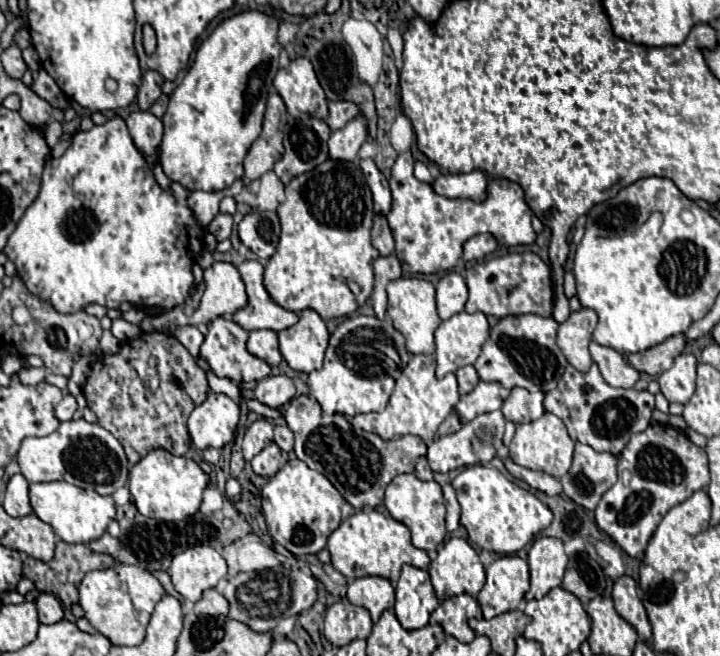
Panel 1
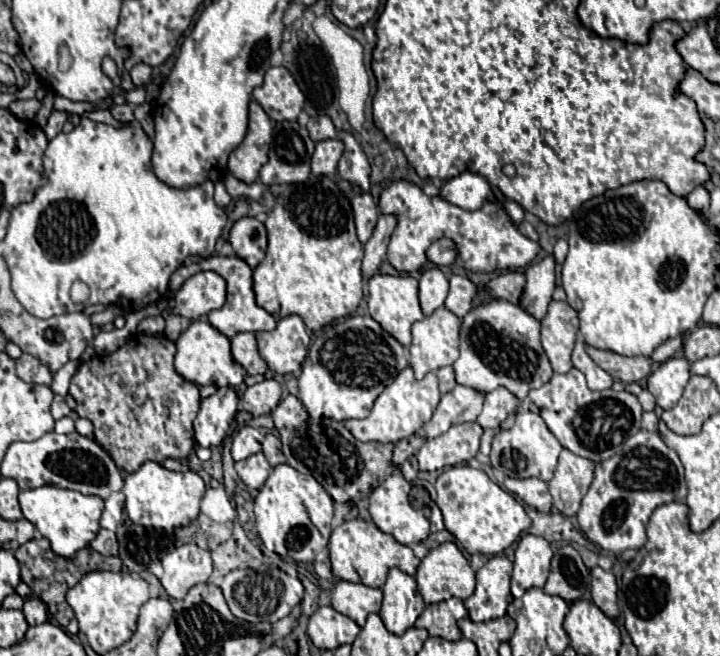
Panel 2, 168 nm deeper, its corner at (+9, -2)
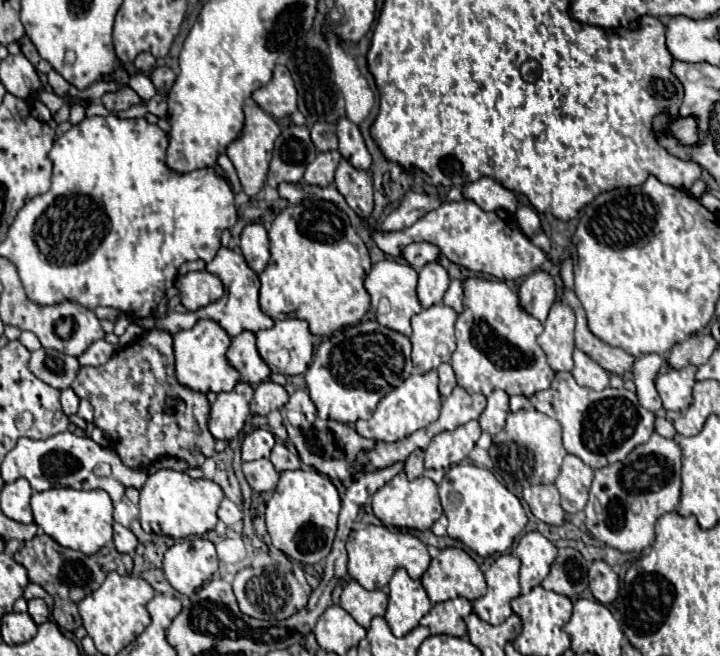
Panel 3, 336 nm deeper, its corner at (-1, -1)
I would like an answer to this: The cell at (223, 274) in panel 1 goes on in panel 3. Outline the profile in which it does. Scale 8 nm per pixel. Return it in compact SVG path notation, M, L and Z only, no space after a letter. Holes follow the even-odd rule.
M192 271L192 273L180 275L176 279L176 287L180 289L182 305L188 311L206 307L208 303L214 303L224 295L222 281L208 271Z

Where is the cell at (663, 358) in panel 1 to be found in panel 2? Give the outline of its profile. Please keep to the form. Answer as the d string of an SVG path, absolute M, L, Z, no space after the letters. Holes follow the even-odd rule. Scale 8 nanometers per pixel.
M586 346L586 350L588 350L590 358L602 370L606 370L616 380L622 380L624 384L640 382L642 378L648 378L650 372L652 372L652 358L648 358L648 356L626 358L626 356L620 356L616 352L598 350L598 348L592 348L592 346Z

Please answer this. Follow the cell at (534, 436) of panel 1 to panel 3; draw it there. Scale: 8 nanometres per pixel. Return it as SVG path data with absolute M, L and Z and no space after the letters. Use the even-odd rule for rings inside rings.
M522 409L510 413L504 429L492 437L490 459L494 463L494 471L502 477L510 475L520 485L548 485L560 473L562 459L566 457L566 449L560 441L560 423L552 421L552 417L536 411Z

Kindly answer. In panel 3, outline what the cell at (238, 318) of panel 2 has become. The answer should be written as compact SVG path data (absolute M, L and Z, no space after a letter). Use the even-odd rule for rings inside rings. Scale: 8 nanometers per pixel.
M222 247L216 257L206 265L206 271L220 277L222 285L224 285L224 297L220 297L218 301L202 307L202 309L196 309L196 311L186 311L186 313L170 313L166 315L164 319L154 319L154 317L148 317L148 319L138 319L138 323L148 331L148 329L164 329L168 333L178 333L182 329L192 329L192 325L198 321L198 319L210 319L210 321L216 321L230 337L236 337L240 335L242 331L260 331L260 329L270 329L274 325L274 321L262 313L260 305L258 305L258 287L260 287L260 281L258 281L258 275L246 265L244 257L238 253L238 251L232 251L228 247Z

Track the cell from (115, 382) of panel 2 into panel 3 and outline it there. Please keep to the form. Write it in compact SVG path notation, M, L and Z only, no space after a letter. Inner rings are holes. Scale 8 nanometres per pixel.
M152 329L132 345L120 349L108 363L98 367L80 367L76 381L72 383L74 393L80 399L88 399L94 407L94 425L100 427L106 439L126 467L146 469L158 457L184 459L188 467L200 467L208 457L214 455L214 437L208 429L210 403L204 393L196 393L180 385L174 377L174 353L172 335L162 329Z

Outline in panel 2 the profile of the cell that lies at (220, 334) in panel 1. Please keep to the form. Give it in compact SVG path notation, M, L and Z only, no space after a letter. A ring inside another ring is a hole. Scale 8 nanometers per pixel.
M204 318L194 320L190 324L190 328L180 334L180 338L176 340L176 350L178 352L174 358L174 366L176 366L178 374L182 374L186 380L190 380L198 386L208 386L208 384L238 386L246 378L246 370L242 370L242 366L238 366L238 362L234 362L234 358L232 358L230 338L224 336L222 332L218 332Z

